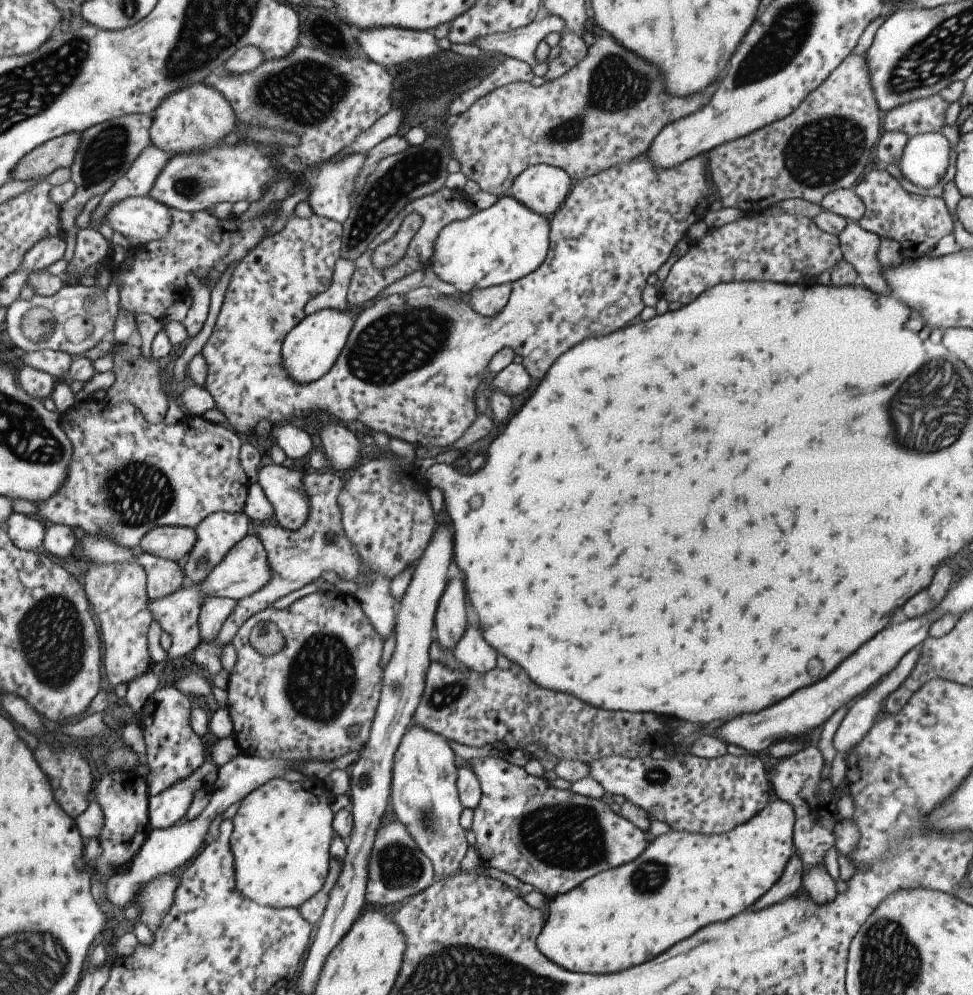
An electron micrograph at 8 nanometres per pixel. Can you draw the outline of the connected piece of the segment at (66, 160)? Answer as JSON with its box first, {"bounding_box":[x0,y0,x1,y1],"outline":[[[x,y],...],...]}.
{"bounding_box":[11,132,84,181],"outline":[[[84,132],[71,133],[38,146],[33,152],[27,154],[14,170],[14,178],[11,180],[39,181],[57,169],[72,168],[83,135]]]}

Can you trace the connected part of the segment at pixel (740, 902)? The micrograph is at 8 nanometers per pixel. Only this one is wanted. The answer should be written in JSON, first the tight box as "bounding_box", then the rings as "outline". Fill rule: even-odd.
{"bounding_box":[536,799,794,975],"outline":[[[772,799],[763,806],[761,810],[748,819],[747,822],[732,828],[726,833],[704,835],[701,833],[678,833],[677,831],[668,831],[653,839],[650,838],[646,847],[642,850],[642,853],[633,860],[616,866],[615,868],[598,872],[591,878],[580,882],[574,889],[547,899],[547,918],[545,924],[542,926],[541,932],[537,935],[536,947],[547,960],[554,962],[557,966],[563,968],[563,970],[576,973],[606,975],[625,970],[629,968],[631,964],[641,964],[641,962],[645,962],[645,960],[651,960],[651,958],[655,958],[657,954],[661,954],[663,950],[667,950],[669,946],[673,946],[677,940],[683,940],[683,938],[691,936],[697,928],[701,928],[701,926],[705,926],[705,924],[711,924],[711,922],[727,920],[727,918],[731,918],[731,916],[743,912],[743,910],[749,908],[763,892],[767,892],[767,888],[769,888],[771,884],[777,882],[787,859],[791,856],[791,853],[793,853],[793,825],[794,812],[792,806],[788,802]]]}

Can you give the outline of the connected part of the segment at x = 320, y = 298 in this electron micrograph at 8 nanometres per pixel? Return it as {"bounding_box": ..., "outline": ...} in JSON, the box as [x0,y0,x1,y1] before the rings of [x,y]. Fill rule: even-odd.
{"bounding_box":[306,259,353,316],"outline":[[[337,259],[334,264],[330,285],[321,294],[306,302],[306,316],[321,309],[345,310],[348,305],[346,292],[352,270],[353,264],[348,263],[345,259]]]}

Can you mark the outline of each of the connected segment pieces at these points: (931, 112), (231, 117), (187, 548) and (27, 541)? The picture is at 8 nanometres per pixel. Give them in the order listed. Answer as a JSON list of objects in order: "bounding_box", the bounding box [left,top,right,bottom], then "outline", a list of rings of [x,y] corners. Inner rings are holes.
[{"bounding_box":[883,95,948,138],"outline":[[[937,95],[905,103],[885,113],[883,128],[885,131],[903,131],[908,138],[917,133],[937,133],[944,124],[948,104]]]},{"bounding_box":[150,81,237,155],"outline":[[[205,81],[172,94],[163,101],[153,117],[154,124],[150,128],[152,144],[175,155],[215,149],[235,130],[237,124],[234,108],[227,97],[221,91],[209,87]]]},{"bounding_box":[139,525,198,564],"outline":[[[165,525],[150,530],[139,548],[145,553],[183,564],[195,548],[197,539],[198,534],[194,527]]]},{"bounding_box":[7,512,47,551],"outline":[[[14,512],[7,522],[10,537],[23,550],[39,551],[44,546],[47,523],[37,516]]]}]

